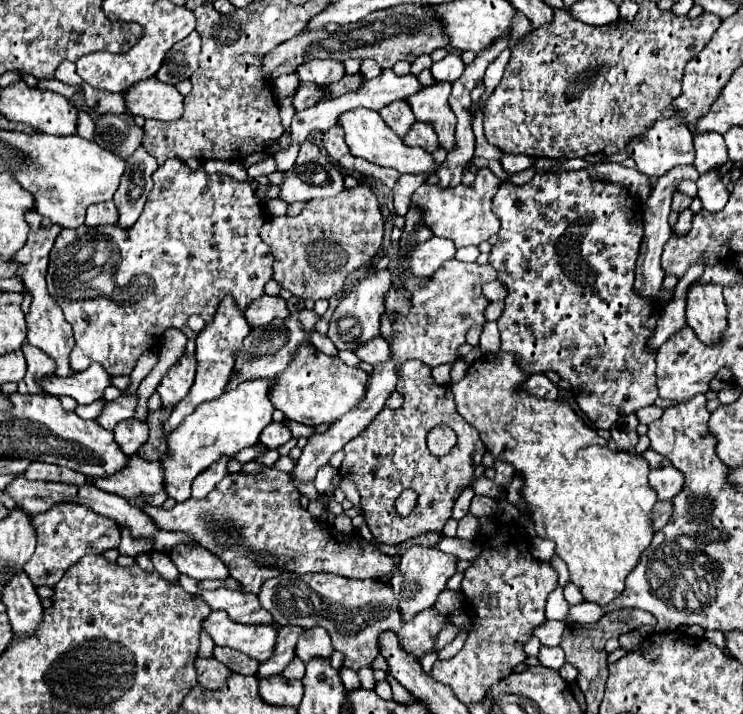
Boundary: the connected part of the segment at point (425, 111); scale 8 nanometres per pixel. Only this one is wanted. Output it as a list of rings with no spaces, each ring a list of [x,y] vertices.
[[[435,82],[431,86],[423,86],[417,94],[405,98],[417,120],[433,124],[439,142],[445,150],[449,150],[453,144],[457,124],[455,114],[451,112],[451,106],[447,102],[449,94],[451,94],[449,82]]]

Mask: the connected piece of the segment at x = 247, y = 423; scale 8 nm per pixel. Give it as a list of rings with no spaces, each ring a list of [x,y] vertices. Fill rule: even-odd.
[[[247,380],[237,388],[227,390],[217,400],[201,404],[175,432],[167,438],[169,458],[161,460],[167,476],[165,492],[177,502],[185,502],[191,496],[193,478],[203,472],[209,464],[219,460],[219,456],[233,456],[239,450],[257,444],[261,430],[271,422],[275,406],[269,400],[269,392],[275,386],[275,380]]]

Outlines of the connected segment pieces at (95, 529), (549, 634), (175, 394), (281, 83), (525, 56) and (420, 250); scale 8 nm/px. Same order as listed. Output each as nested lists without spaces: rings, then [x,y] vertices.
[[[61,502],[47,512],[31,516],[31,526],[37,532],[37,550],[25,564],[25,572],[35,586],[55,586],[83,556],[99,556],[109,548],[117,548],[121,536],[121,528],[115,520],[99,516],[75,502]]]
[[[547,620],[539,628],[535,628],[533,634],[541,640],[543,646],[559,646],[563,630],[565,630],[565,622],[561,622],[561,620]]]
[[[183,354],[181,360],[169,368],[161,384],[157,386],[157,394],[161,396],[163,406],[175,406],[189,394],[195,380],[195,368],[197,368],[195,356],[187,354]]]
[[[295,72],[291,74],[283,74],[275,80],[275,98],[281,100],[281,98],[287,98],[287,96],[293,96],[293,92],[299,88],[299,76]]]
[[[641,4],[639,14],[635,16],[633,22],[617,20],[617,22],[607,24],[607,26],[587,26],[587,24],[575,20],[567,10],[553,8],[553,20],[549,24],[541,26],[539,30],[531,32],[527,38],[523,38],[511,50],[511,60],[505,68],[505,74],[503,74],[499,86],[493,90],[493,94],[487,98],[487,104],[485,104],[485,138],[487,138],[489,144],[501,148],[505,154],[525,154],[529,158],[541,158],[541,156],[549,156],[549,158],[585,158],[589,154],[603,152],[607,146],[617,146],[621,150],[621,148],[627,146],[627,140],[631,136],[639,136],[639,132],[643,128],[649,128],[655,120],[671,118],[675,114],[673,100],[681,94],[683,70],[685,70],[687,62],[705,48],[705,44],[711,40],[713,32],[719,28],[719,24],[721,24],[719,16],[701,14],[699,18],[689,20],[687,16],[679,18],[679,16],[673,16],[671,12],[661,12],[657,8],[657,4]]]
[[[431,238],[413,248],[411,252],[411,270],[417,278],[433,278],[433,274],[443,266],[443,262],[455,258],[455,244],[447,238]]]

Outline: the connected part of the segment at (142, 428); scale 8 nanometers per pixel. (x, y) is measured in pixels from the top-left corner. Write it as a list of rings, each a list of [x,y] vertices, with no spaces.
[[[131,418],[131,420],[119,422],[113,434],[115,434],[115,442],[123,448],[123,452],[127,452],[127,456],[133,456],[145,444],[149,436],[149,426],[147,422]]]

